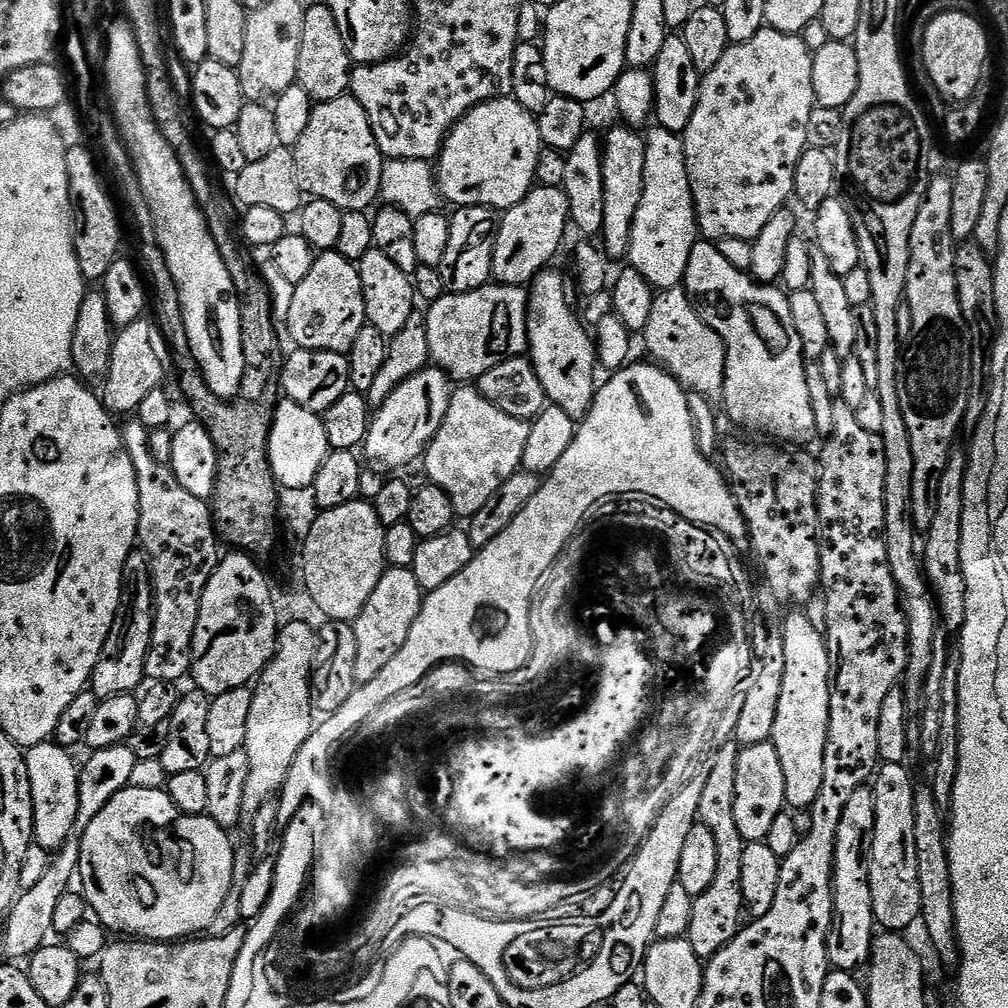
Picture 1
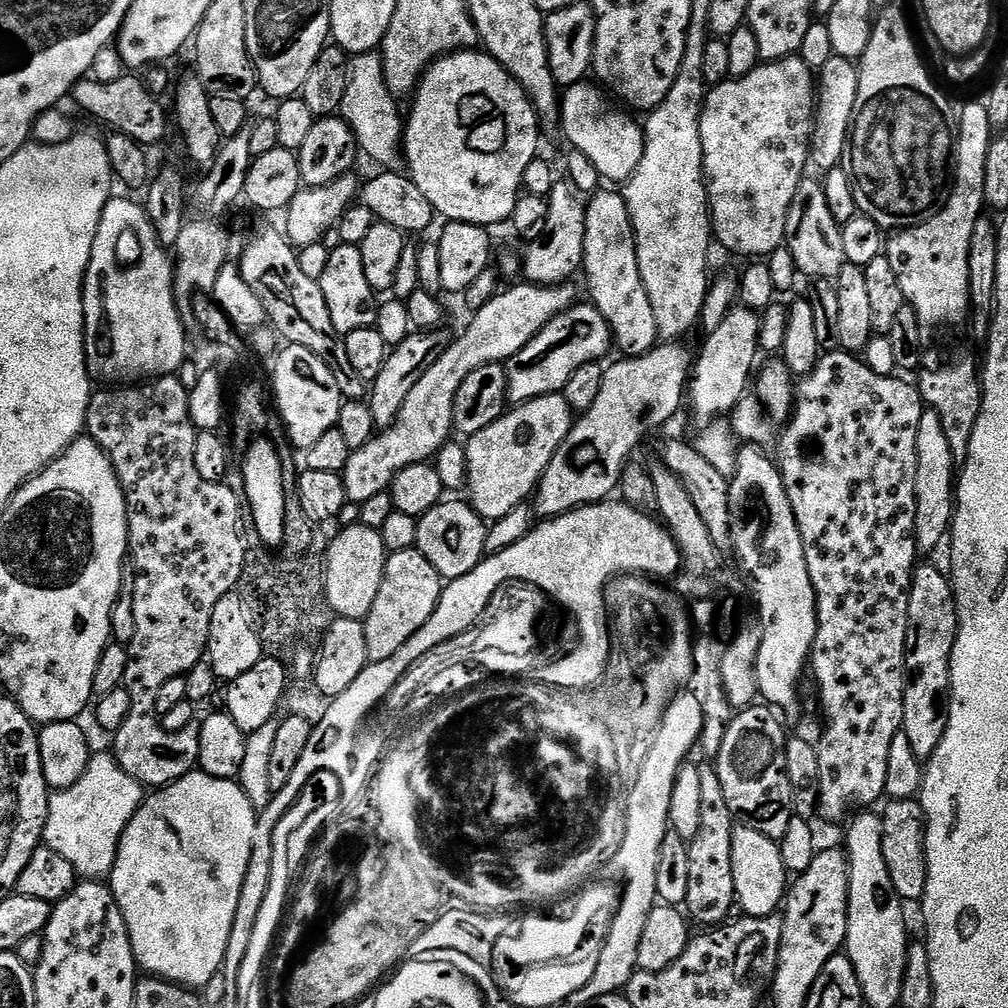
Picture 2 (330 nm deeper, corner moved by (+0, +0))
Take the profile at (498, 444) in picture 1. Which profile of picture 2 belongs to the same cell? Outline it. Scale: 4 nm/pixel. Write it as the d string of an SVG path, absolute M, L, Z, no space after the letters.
M555 392L509 407L504 415L490 422L486 430L467 437L466 493L472 509L485 522L491 522L506 518L510 510L521 507L535 493L546 466L550 466L550 458L554 458L558 446L562 446L566 434L570 434L573 423L574 411L564 396Z

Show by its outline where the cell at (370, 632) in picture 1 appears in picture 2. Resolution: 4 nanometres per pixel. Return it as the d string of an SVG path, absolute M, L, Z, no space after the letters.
M412 547L391 553L384 561L382 586L378 586L378 598L374 598L374 606L370 606L370 614L363 619L366 630L366 654L369 661L377 664L398 654L398 650L407 648L410 638L414 638L414 634L418 634L418 630L426 626L430 614L434 614L440 601L441 591L442 577L438 574L438 570L434 570L434 566L430 566L430 562L420 553L419 548Z

